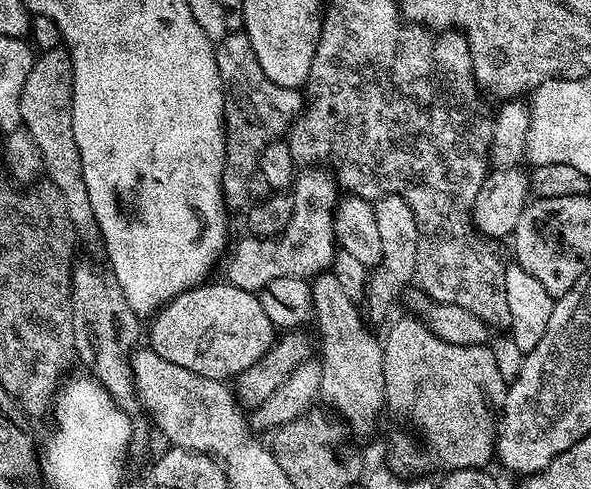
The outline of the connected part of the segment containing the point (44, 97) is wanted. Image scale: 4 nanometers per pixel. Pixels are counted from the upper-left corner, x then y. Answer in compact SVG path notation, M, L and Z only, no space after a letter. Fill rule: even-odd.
M64 46L40 52L24 80L20 94L21 125L31 136L41 152L42 169L47 181L60 190L64 198L70 224L79 234L95 233L97 224L92 204L88 199L88 188L84 181L80 152L72 131L71 94L74 81L74 64L70 52Z

